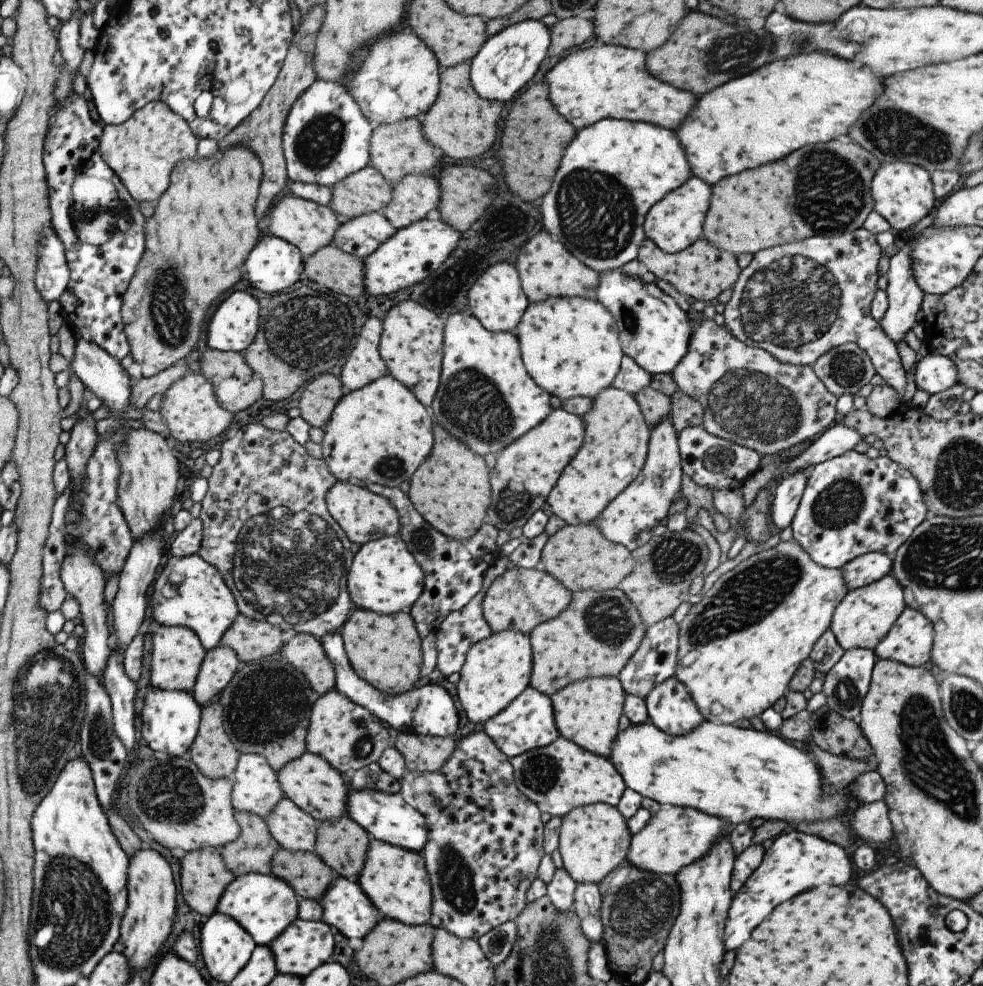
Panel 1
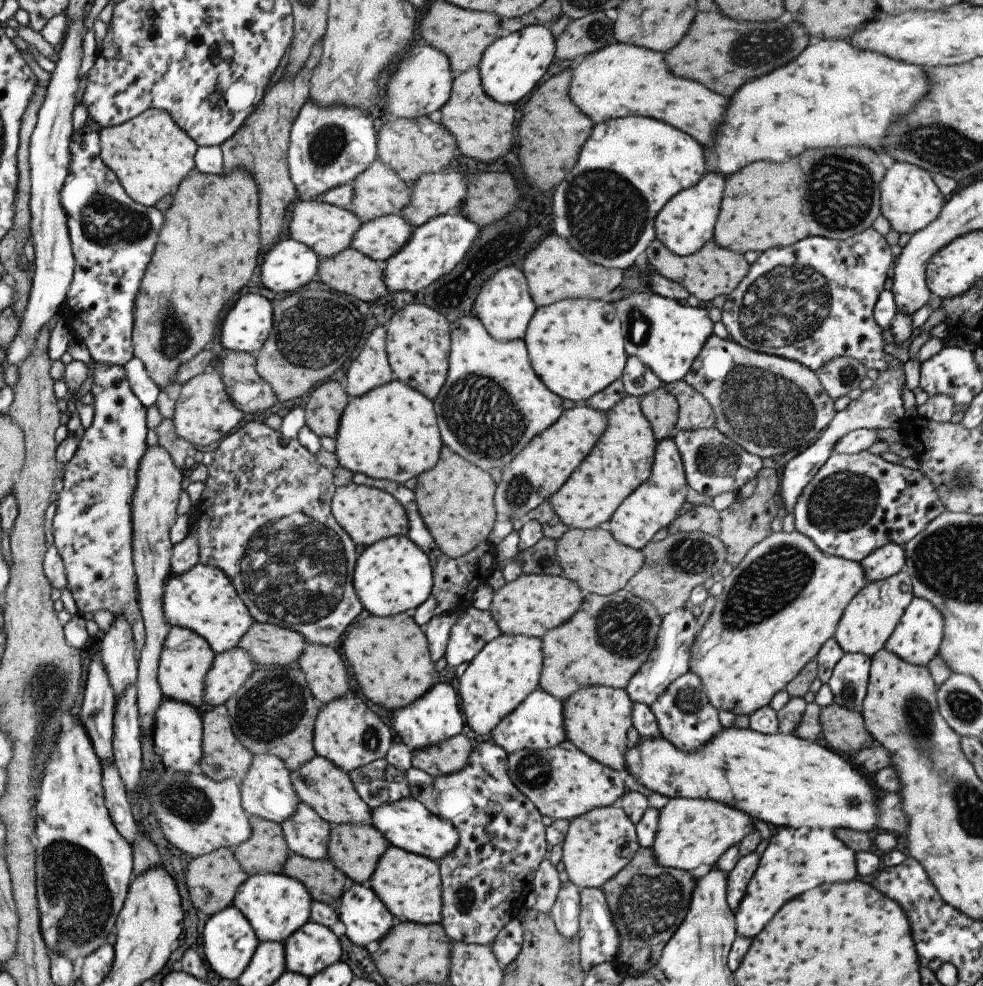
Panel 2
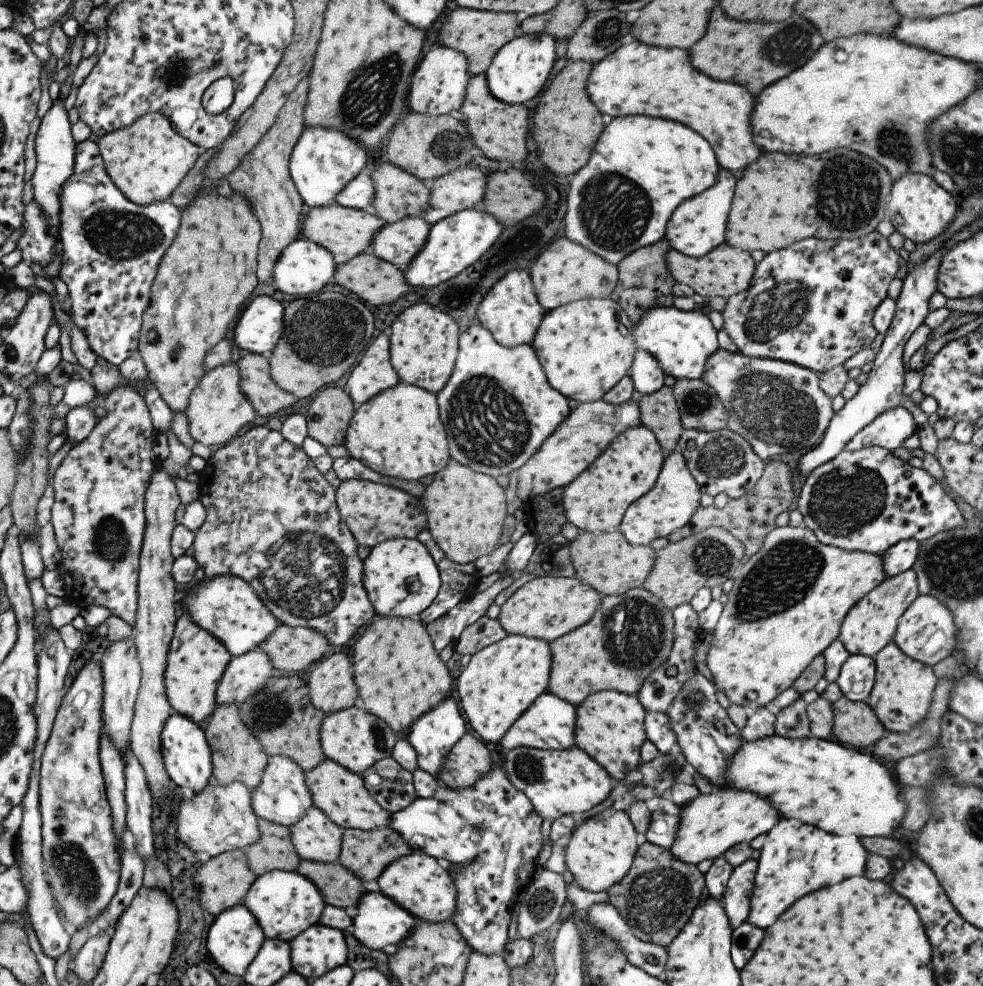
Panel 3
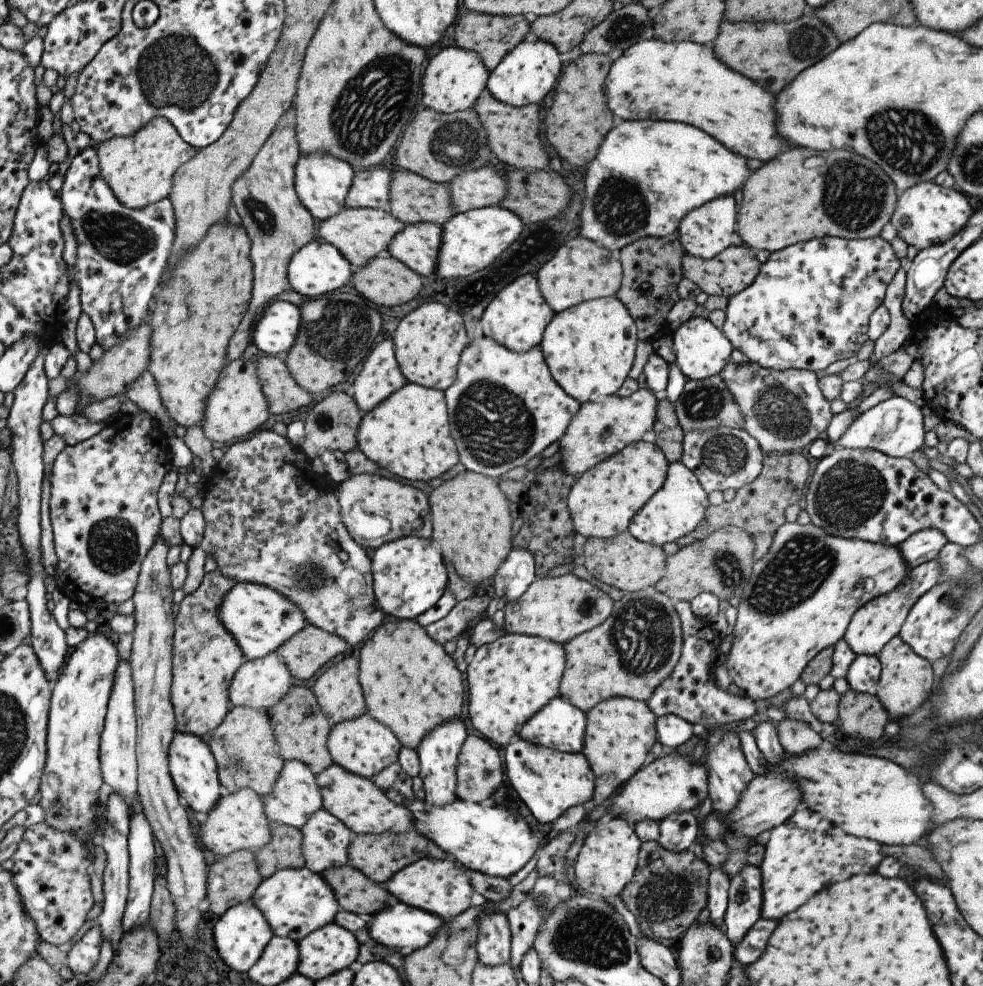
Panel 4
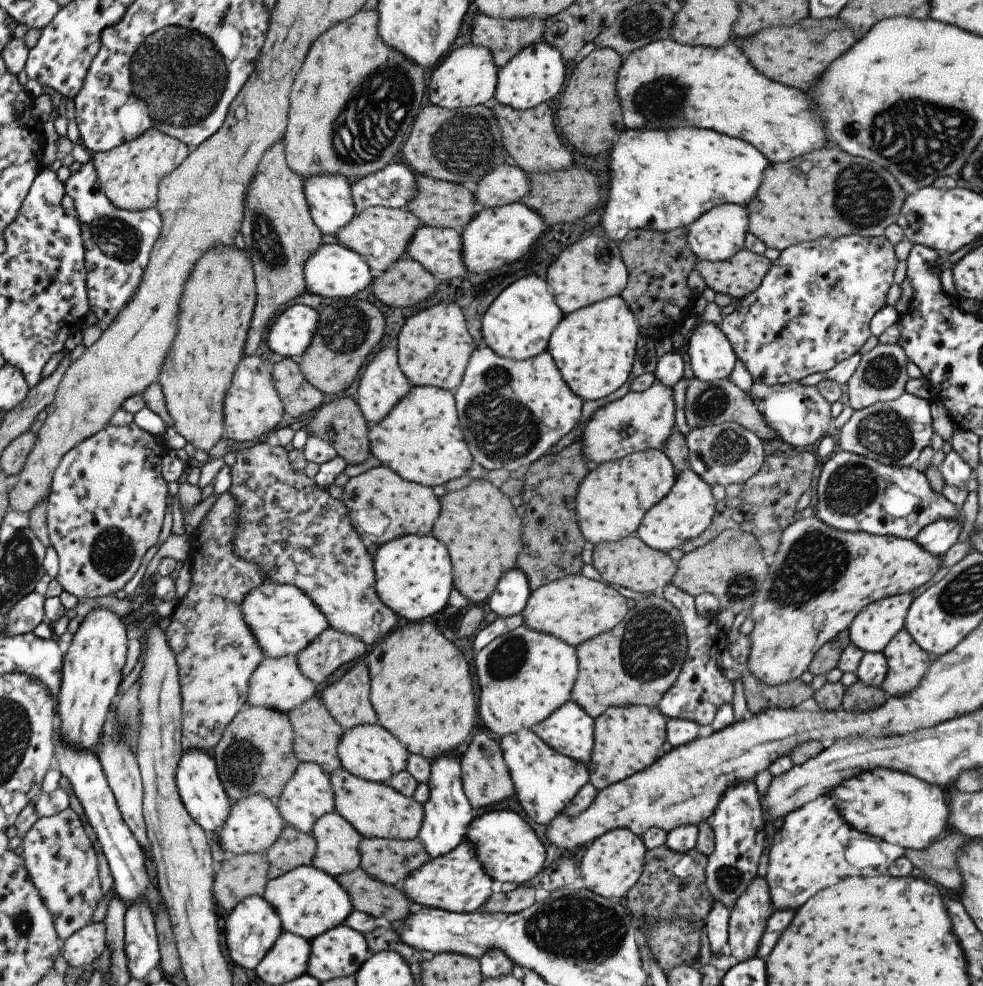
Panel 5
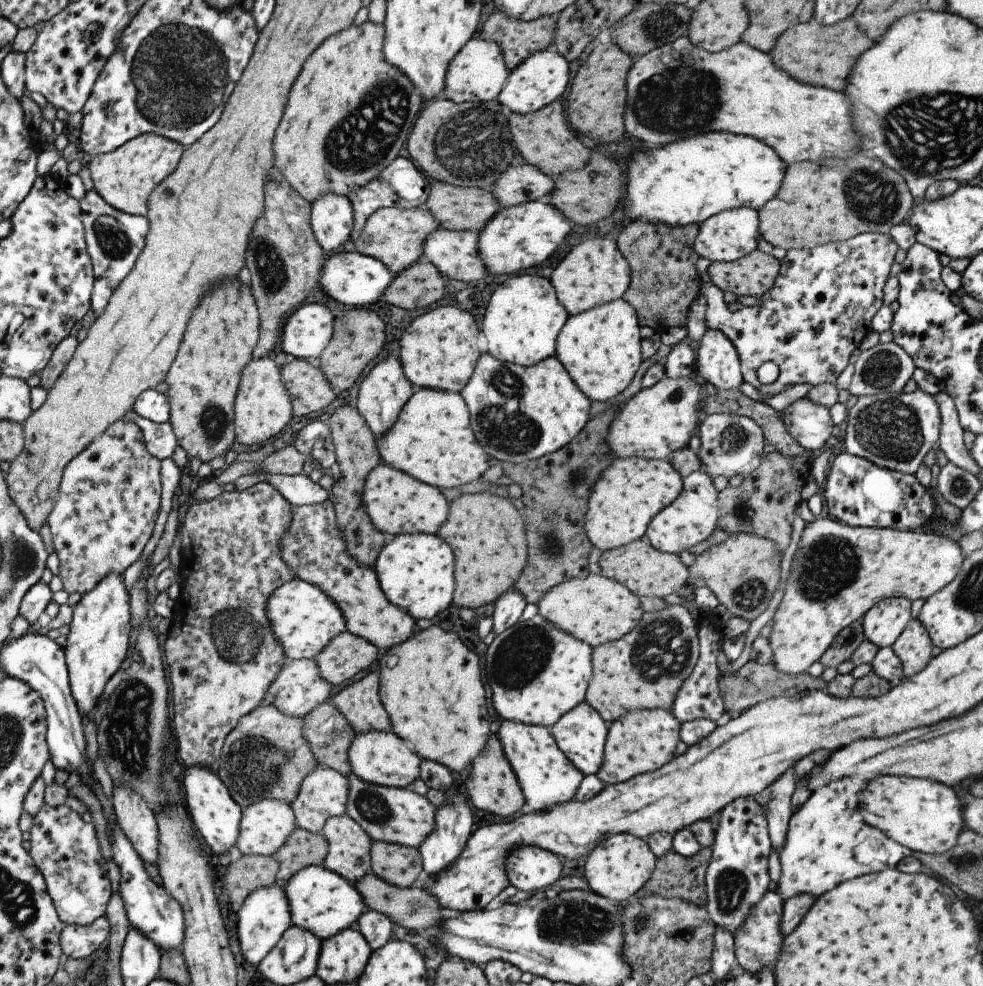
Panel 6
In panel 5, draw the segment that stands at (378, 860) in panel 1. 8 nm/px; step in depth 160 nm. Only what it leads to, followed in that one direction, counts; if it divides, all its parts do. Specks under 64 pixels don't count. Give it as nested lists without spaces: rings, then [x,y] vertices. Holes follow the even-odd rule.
[[[462,840],[455,848],[436,859],[429,859],[412,870],[398,888],[413,902],[413,906],[441,909],[450,913],[472,913],[490,897],[492,878],[480,868],[473,845]]]

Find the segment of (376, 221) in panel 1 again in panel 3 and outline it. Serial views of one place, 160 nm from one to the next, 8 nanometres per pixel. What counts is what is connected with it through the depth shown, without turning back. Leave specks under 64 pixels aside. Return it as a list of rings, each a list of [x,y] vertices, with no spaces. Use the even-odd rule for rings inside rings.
[[[405,217],[394,223],[385,223],[372,236],[368,252],[404,269],[423,246],[429,227],[421,217]]]

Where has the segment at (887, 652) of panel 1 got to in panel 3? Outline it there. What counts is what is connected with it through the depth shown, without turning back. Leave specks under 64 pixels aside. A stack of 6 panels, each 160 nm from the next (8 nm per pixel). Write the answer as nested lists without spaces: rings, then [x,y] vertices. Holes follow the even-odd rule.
[[[918,594],[905,609],[905,612],[901,614],[891,641],[911,660],[931,667],[939,660],[943,660],[945,657],[950,658],[953,655],[955,634],[956,628],[951,611],[936,598]]]

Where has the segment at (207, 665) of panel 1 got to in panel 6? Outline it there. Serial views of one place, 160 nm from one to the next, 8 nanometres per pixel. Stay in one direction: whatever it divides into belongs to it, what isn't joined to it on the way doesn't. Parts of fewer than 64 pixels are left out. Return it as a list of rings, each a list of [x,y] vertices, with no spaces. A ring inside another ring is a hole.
[[[291,659],[281,665],[278,674],[273,677],[272,683],[269,683],[262,703],[274,706],[285,716],[302,718],[319,703],[330,700],[333,692],[331,685],[320,678],[313,659]]]

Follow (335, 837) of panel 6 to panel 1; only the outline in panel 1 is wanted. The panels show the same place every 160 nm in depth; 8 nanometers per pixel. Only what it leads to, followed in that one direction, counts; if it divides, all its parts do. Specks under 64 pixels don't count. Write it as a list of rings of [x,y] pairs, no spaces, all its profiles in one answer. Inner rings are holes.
[[[287,797],[279,800],[263,820],[279,847],[290,851],[314,850],[316,830],[320,821],[313,820]]]

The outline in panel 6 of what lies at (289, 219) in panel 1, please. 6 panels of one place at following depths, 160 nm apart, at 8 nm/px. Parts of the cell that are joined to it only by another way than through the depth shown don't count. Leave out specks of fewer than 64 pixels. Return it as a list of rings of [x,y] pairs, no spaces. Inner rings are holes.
[[[383,207],[370,214],[365,220],[359,236],[353,241],[359,254],[380,260],[393,275],[422,260],[422,246],[425,237],[439,228],[434,216],[423,207],[400,209]]]

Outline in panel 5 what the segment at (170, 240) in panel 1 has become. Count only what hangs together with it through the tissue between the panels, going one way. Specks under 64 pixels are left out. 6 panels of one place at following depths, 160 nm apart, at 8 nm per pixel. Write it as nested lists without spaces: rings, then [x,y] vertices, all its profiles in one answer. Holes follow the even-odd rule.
[[[213,246],[197,260],[193,272],[185,280],[179,312],[176,318],[176,335],[170,344],[161,365],[156,382],[160,384],[164,405],[172,418],[172,426],[194,449],[207,450],[211,448],[224,434],[222,423],[222,402],[225,391],[230,385],[241,354],[244,354],[243,342],[249,328],[249,321],[255,300],[253,290],[253,272],[249,254],[231,246]]]

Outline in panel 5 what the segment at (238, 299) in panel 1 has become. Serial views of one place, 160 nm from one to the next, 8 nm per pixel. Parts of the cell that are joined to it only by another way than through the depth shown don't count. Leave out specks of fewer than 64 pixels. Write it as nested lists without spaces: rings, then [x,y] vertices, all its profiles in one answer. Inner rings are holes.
[[[293,304],[272,318],[265,342],[269,350],[297,360],[311,342],[317,324],[317,312],[305,305]]]

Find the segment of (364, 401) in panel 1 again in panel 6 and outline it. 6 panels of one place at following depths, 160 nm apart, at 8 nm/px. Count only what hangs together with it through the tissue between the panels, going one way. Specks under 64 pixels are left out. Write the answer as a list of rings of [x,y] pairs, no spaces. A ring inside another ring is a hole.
[[[416,388],[401,407],[392,427],[375,438],[380,462],[438,489],[477,481],[488,467],[487,456],[471,432],[468,416],[459,393]]]

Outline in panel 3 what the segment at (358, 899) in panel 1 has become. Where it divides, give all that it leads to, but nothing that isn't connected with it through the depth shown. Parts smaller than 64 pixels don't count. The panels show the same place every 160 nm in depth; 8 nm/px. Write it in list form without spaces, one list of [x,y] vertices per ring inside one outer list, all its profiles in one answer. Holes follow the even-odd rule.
[[[379,891],[361,893],[355,908],[357,913],[350,918],[351,936],[363,946],[376,951],[381,951],[383,946],[389,946],[389,944],[397,946],[416,926],[417,919]]]

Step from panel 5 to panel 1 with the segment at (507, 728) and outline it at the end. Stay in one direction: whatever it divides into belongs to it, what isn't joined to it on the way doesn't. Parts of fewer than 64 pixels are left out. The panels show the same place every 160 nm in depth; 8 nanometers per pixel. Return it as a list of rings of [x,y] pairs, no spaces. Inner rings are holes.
[[[507,629],[491,633],[469,647],[455,685],[455,694],[465,716],[473,724],[483,724],[503,710],[525,690],[530,681],[532,650],[527,635]]]

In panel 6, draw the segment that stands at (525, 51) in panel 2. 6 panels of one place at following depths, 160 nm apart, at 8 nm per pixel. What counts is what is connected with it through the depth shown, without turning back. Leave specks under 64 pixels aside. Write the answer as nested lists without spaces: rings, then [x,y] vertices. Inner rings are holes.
[[[552,47],[534,52],[508,71],[506,81],[496,99],[507,112],[520,115],[535,112],[546,104],[559,100],[569,80],[567,63],[564,57]]]

